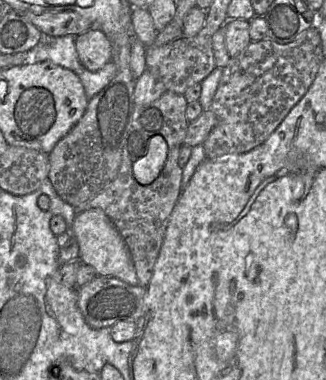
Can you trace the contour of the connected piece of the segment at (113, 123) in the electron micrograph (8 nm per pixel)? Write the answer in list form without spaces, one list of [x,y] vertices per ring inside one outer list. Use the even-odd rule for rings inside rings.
[[[120,26],[114,33],[106,36],[111,45],[111,60],[116,65],[116,75],[103,89],[88,100],[81,118],[49,153],[48,179],[59,197],[74,207],[76,213],[98,208],[109,217],[131,253],[139,285],[146,287],[152,277],[169,217],[182,191],[183,172],[178,159],[179,150],[184,144],[189,123],[186,118],[188,102],[181,94],[165,91],[155,101],[143,105],[135,104],[134,87],[136,79],[130,67],[130,42],[125,33],[125,28]],[[156,134],[161,135],[167,142],[167,158],[159,176],[151,184],[142,185],[134,178],[132,167],[135,161],[145,154],[148,140]]]

